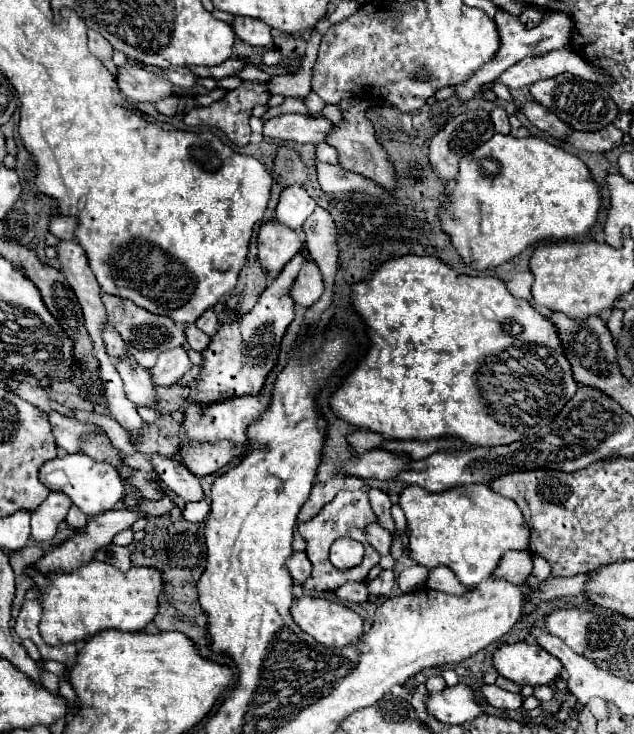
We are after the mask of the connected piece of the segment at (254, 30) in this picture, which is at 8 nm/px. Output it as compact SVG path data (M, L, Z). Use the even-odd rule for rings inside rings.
M235 17L231 23L235 35L251 45L251 47L265 47L273 41L273 33L269 27L265 27L265 23L257 21L257 19L249 19L249 17Z

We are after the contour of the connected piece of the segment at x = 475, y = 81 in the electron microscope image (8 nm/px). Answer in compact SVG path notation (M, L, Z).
M497 9L497 15L495 15L495 25L497 25L497 31L499 31L499 39L501 39L501 45L497 49L497 53L493 55L493 59L489 63L485 63L483 67L479 67L469 79L465 79L463 83L455 85L455 99L465 103L465 101L471 101L485 83L497 79L505 69L509 69L513 63L517 63L519 59L523 57L537 57L537 55L543 55L543 53L549 53L549 51L555 51L555 49L561 49L566 47L571 40L571 29L573 23L569 16L564 13L550 12L543 17L543 21L533 27L533 29L527 29L521 25L521 21L517 17L511 17L511 15L505 15L505 11Z

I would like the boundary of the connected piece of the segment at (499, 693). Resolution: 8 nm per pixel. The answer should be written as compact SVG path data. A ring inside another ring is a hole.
M483 685L481 697L485 703L489 703L497 709L519 709L521 707L521 695L509 693L497 685Z

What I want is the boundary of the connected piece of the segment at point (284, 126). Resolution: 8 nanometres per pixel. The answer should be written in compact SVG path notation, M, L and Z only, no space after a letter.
M287 113L273 117L265 123L263 135L281 139L281 141L297 141L297 143L321 143L325 135L329 133L329 123L323 117L311 117L311 115L301 115L301 113Z

